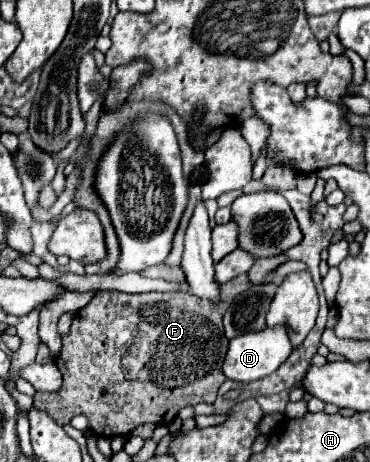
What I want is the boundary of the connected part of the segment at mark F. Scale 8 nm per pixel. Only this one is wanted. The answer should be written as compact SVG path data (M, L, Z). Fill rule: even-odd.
M240 274L232 280L222 284L220 286L220 302L204 302L202 298L196 298L194 294L190 292L146 292L146 294L122 294L122 292L96 292L94 300L84 306L82 310L78 310L74 314L74 320L72 320L72 326L70 326L70 332L66 334L66 338L62 338L62 350L60 350L60 356L56 358L56 366L58 370L62 372L62 386L58 392L36 392L34 396L34 404L36 408L44 410L46 414L50 414L60 426L68 424L74 416L78 414L84 414L88 420L90 420L90 430L96 434L96 436L104 436L104 438L114 438L114 436L126 436L128 432L132 432L136 426L140 424L146 424L146 422L152 422L156 426L168 426L176 416L178 412L184 408L184 406L192 406L192 404L198 404L198 402L206 402L206 404L214 404L216 400L216 394L218 394L218 388L222 386L222 382L226 380L224 372L222 372L222 362L226 358L226 350L228 350L228 338L224 336L224 326L222 326L222 316L226 312L226 308L230 306L230 302L235 300L236 296L244 290L248 290L248 276ZM116 320L128 320L128 324L132 324L132 328L140 328L140 340L138 338L130 338L124 346L122 342L112 342L110 340L110 334L108 334L108 328L114 326Z

